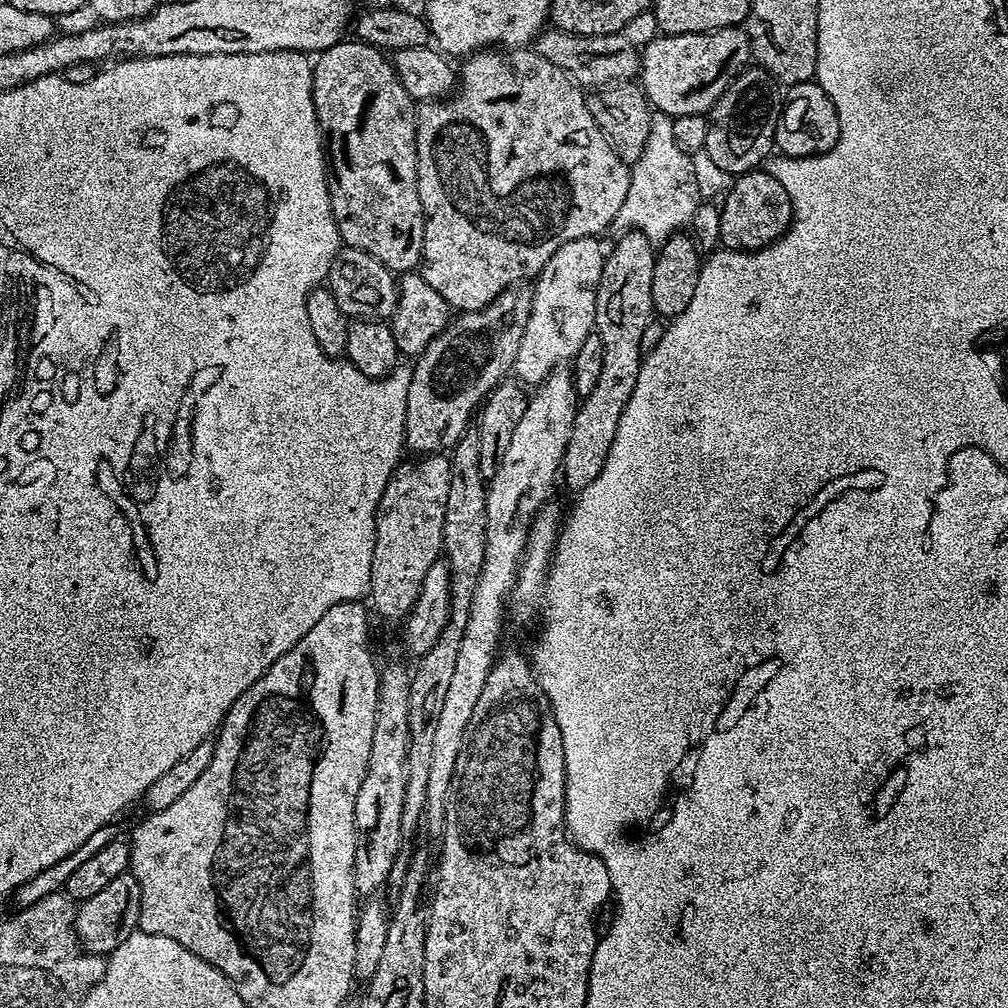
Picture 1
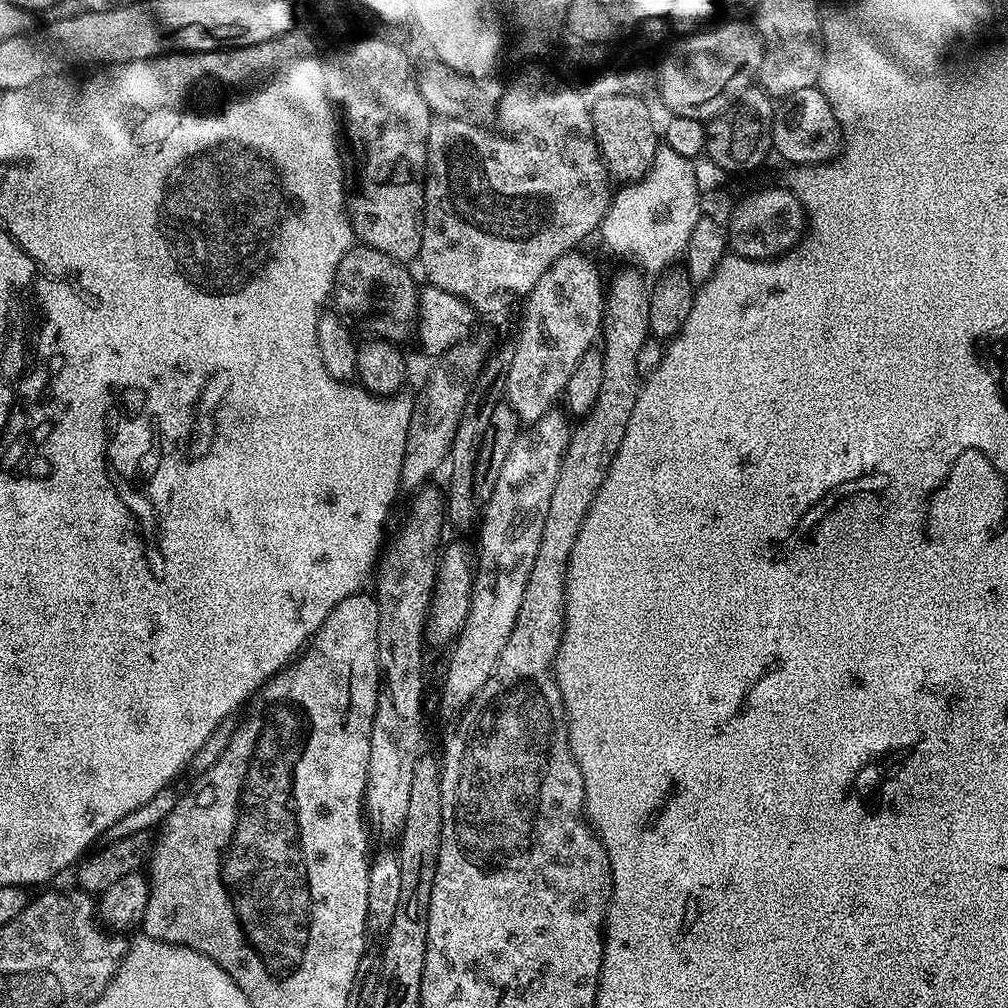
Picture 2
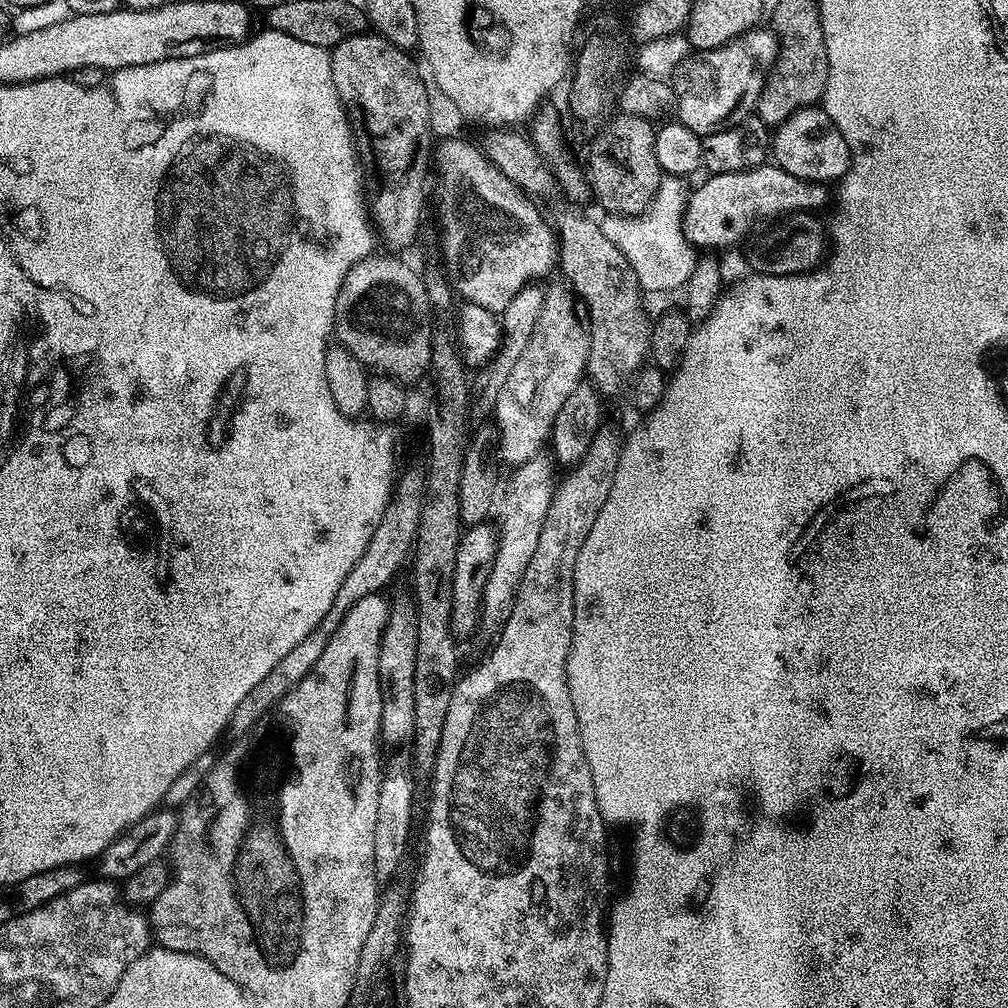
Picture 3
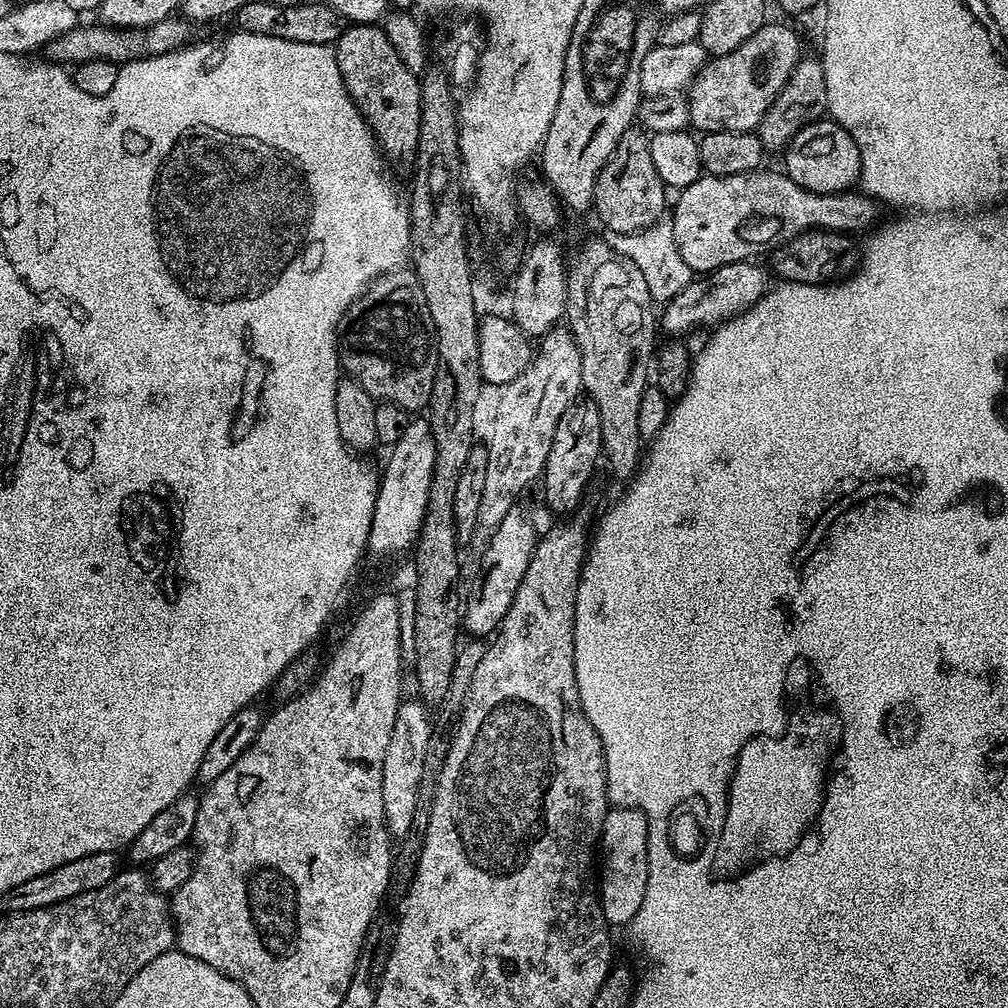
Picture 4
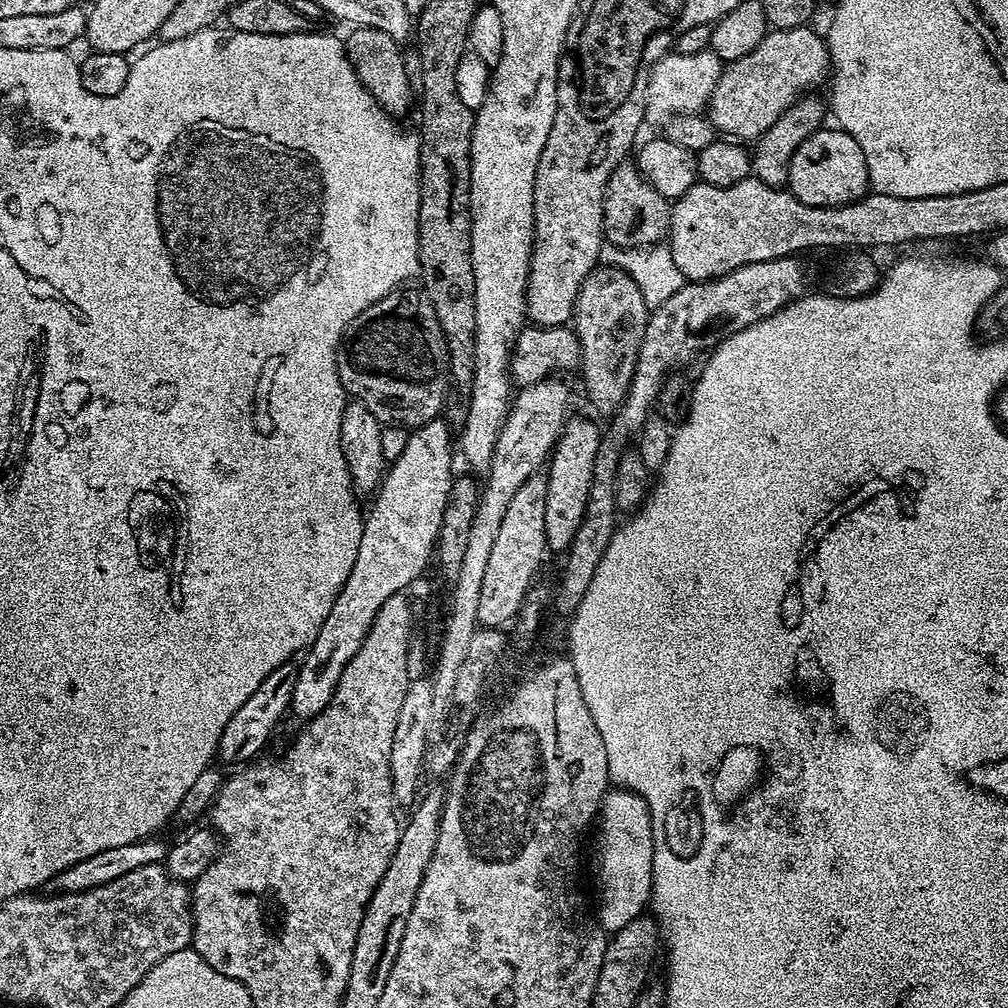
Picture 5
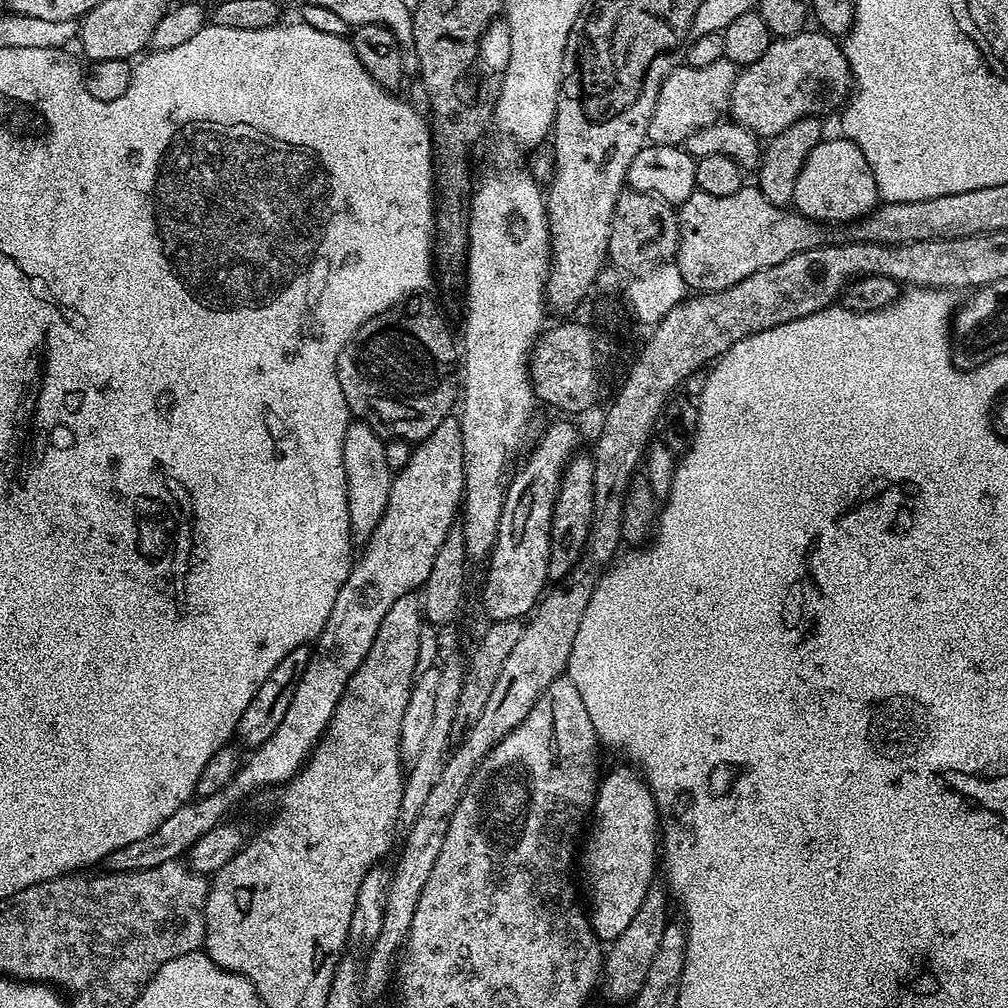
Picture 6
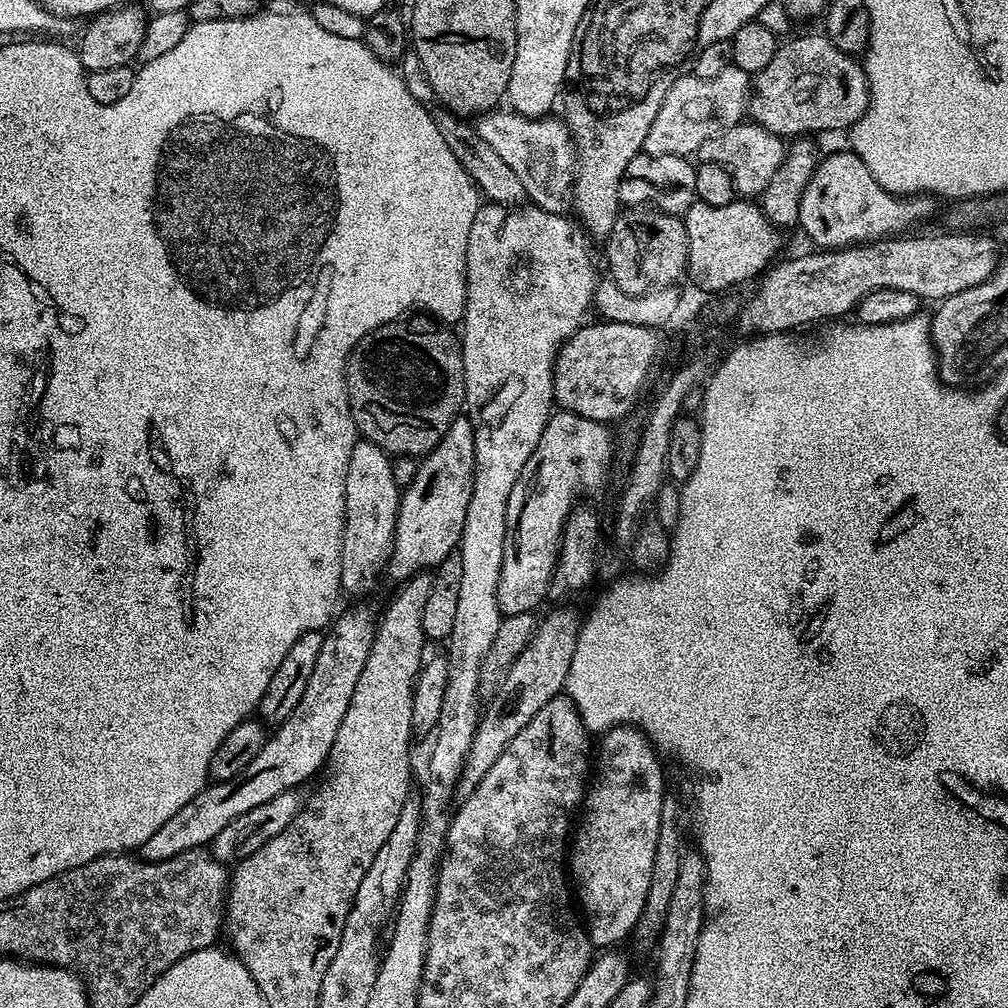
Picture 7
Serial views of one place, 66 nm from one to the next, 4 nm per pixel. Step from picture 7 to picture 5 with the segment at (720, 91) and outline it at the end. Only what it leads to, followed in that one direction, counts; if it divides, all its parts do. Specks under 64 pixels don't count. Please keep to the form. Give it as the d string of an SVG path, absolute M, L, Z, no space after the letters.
M673 50L663 56L657 64L652 65L648 79L652 89L648 93L644 119L649 125L667 125L669 119L687 112L700 114L707 109L708 99L712 96L714 86L720 81L722 61L712 51L705 50L686 54L682 50Z

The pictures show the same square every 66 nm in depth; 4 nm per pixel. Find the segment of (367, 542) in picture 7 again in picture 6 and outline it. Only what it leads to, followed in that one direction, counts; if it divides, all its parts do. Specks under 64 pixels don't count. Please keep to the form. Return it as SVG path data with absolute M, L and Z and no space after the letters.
M363 422L349 423L342 442L342 462L346 470L346 494L350 510L352 535L357 541L367 541L378 526L390 498L390 486L394 475L386 462L385 441L370 425Z

